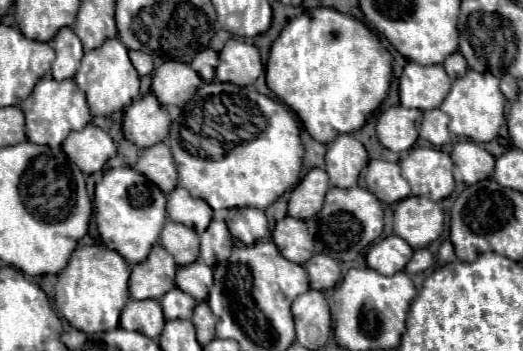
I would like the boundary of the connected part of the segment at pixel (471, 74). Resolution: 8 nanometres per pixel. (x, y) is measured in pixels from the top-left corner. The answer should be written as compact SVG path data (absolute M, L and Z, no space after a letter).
M467 70L465 76L457 78L451 84L451 90L441 104L441 110L445 110L445 114L449 114L451 118L449 130L453 134L467 136L475 142L489 142L497 138L499 128L505 120L505 96L499 90L499 78L489 72L477 74L475 70Z

